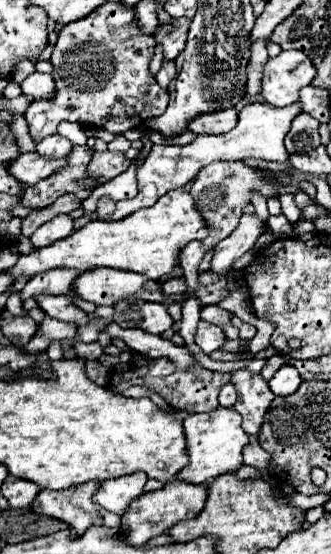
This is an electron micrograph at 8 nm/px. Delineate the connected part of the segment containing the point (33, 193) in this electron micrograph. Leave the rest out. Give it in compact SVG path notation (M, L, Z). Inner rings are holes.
M73 146L73 152L69 152L67 156L67 164L61 170L53 172L49 178L37 182L35 186L29 186L23 194L23 206L45 208L67 192L73 192L79 200L85 200L91 194L91 190L83 186L87 162L91 158L91 148L89 152L75 152L75 148L87 146Z

